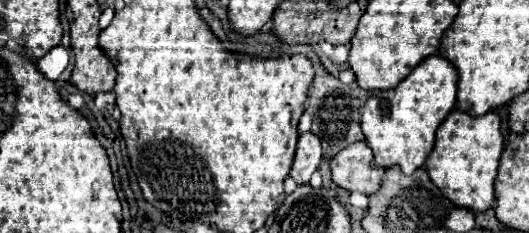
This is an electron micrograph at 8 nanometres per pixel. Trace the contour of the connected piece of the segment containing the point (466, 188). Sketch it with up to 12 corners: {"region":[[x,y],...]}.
{"region":[[452,110],[424,168],[454,206],[494,202],[500,116]]}

